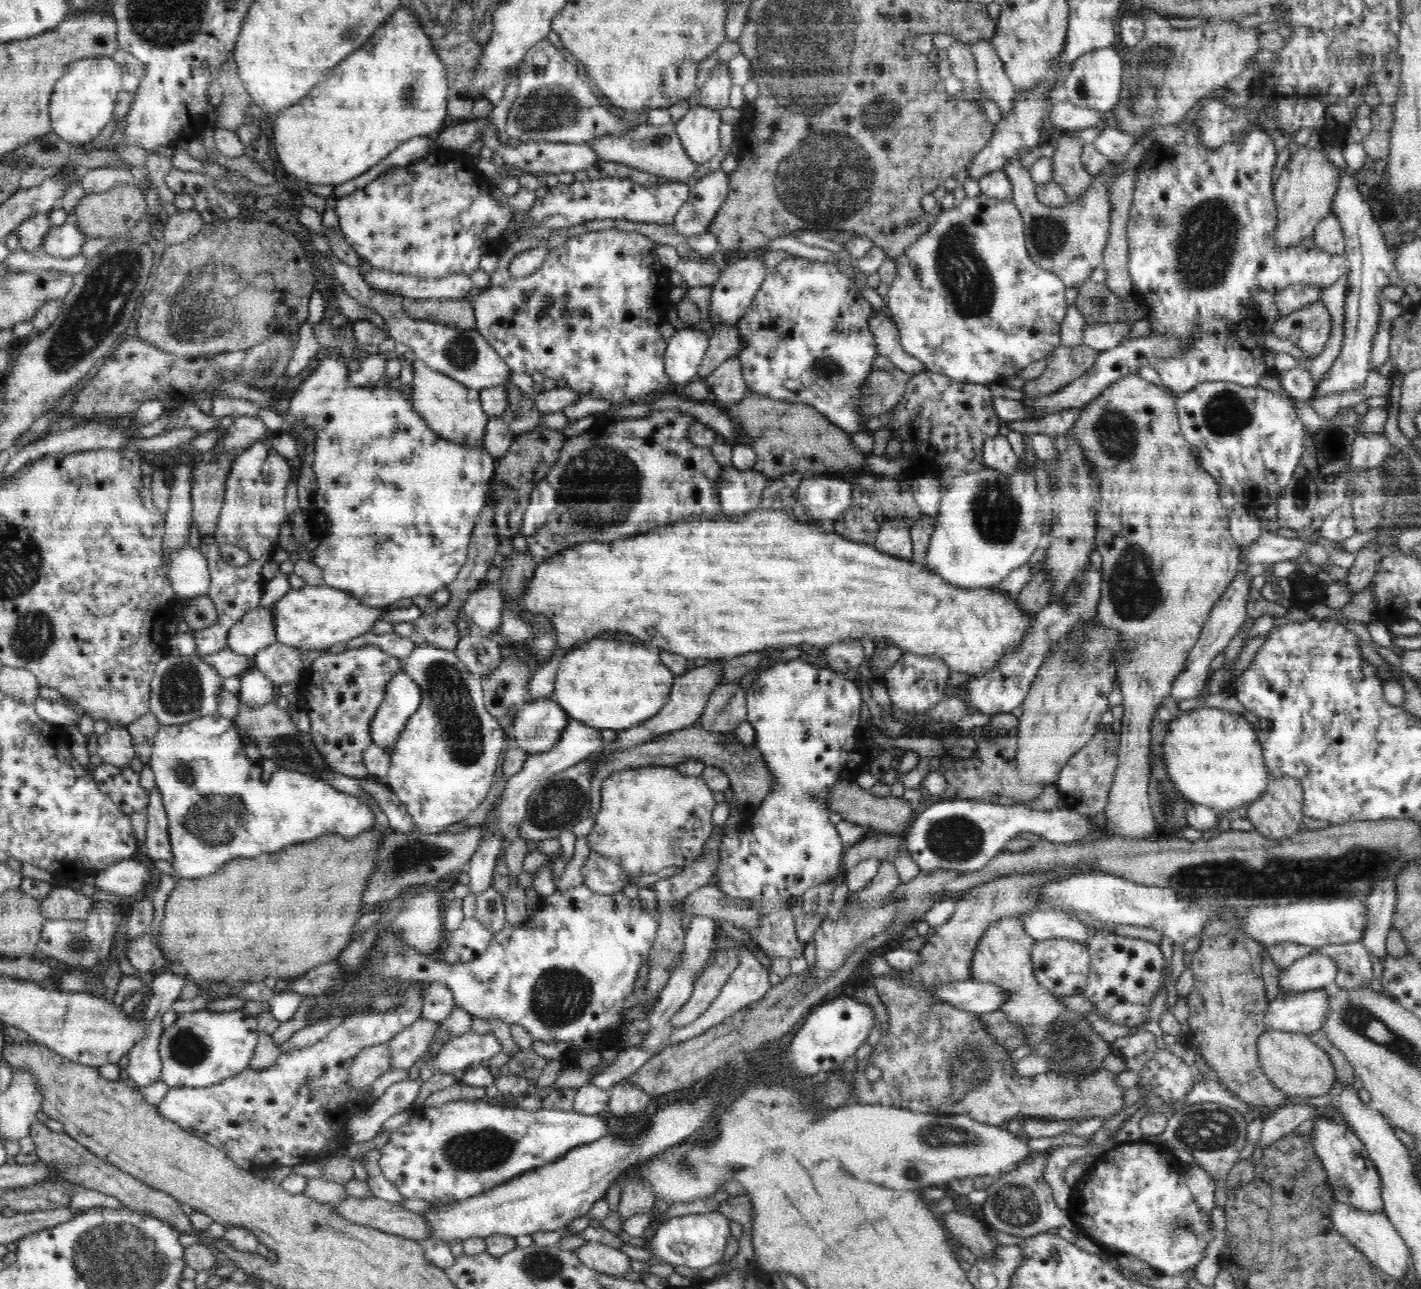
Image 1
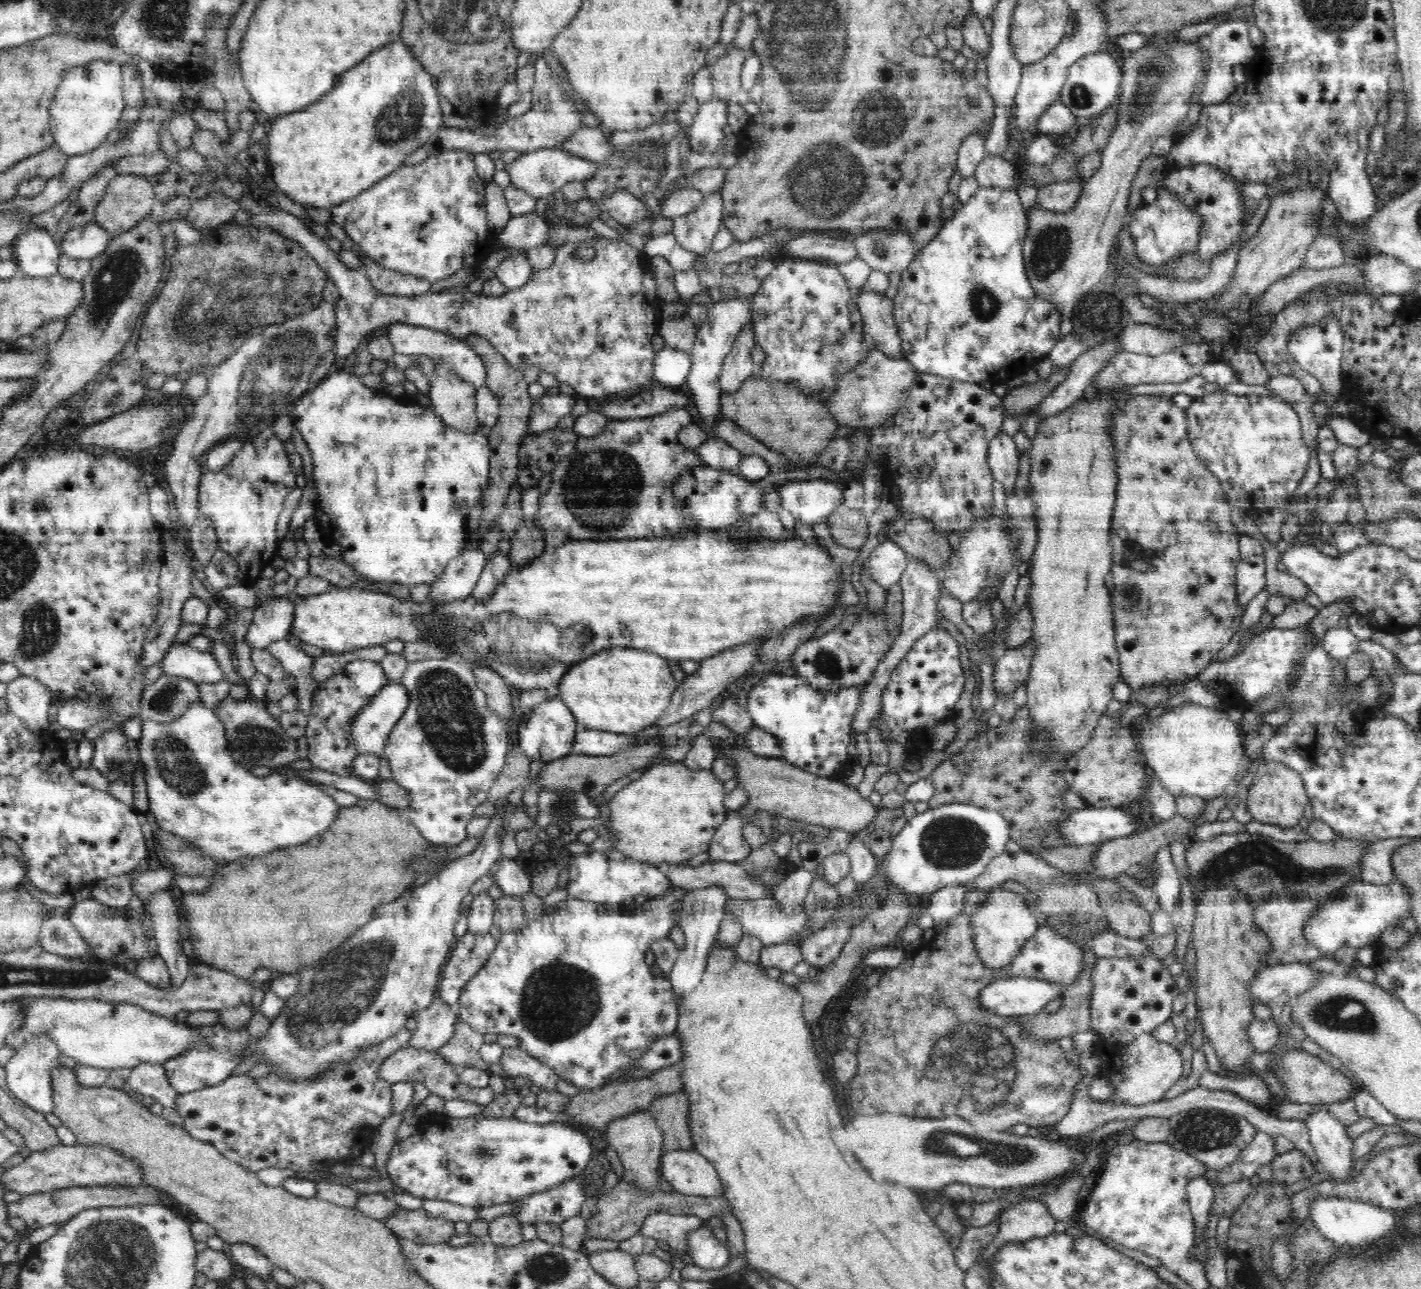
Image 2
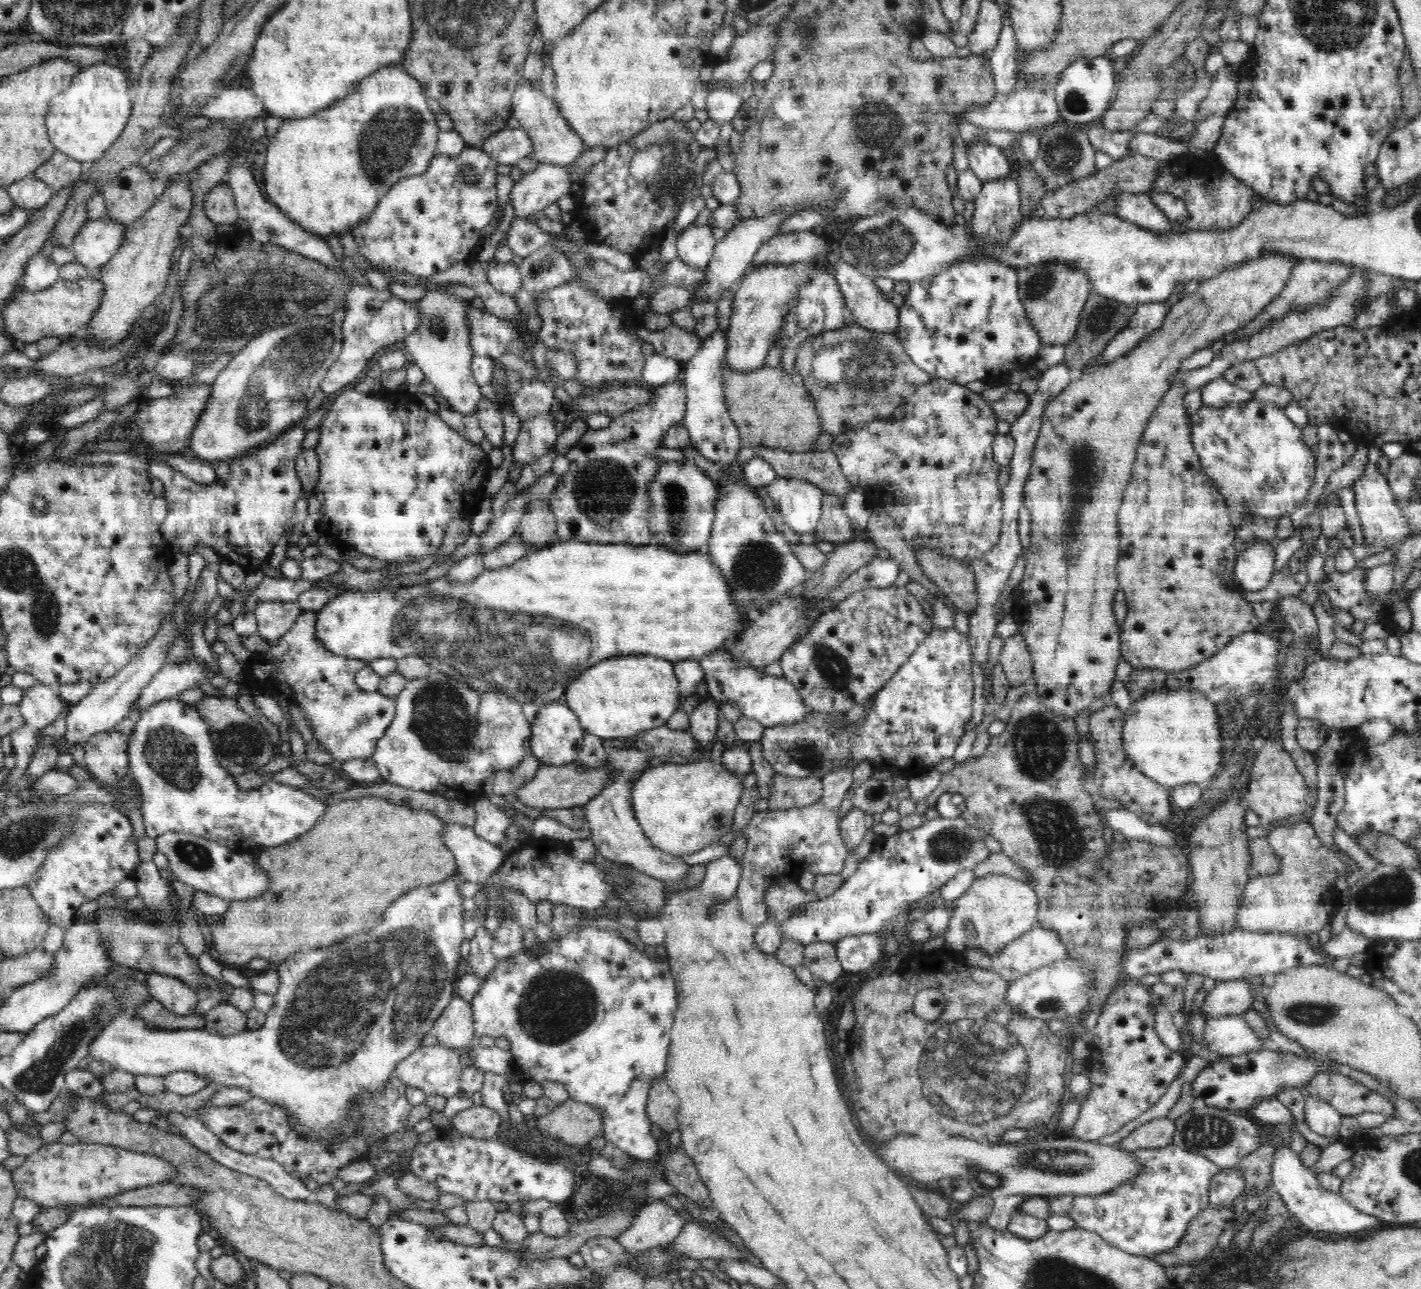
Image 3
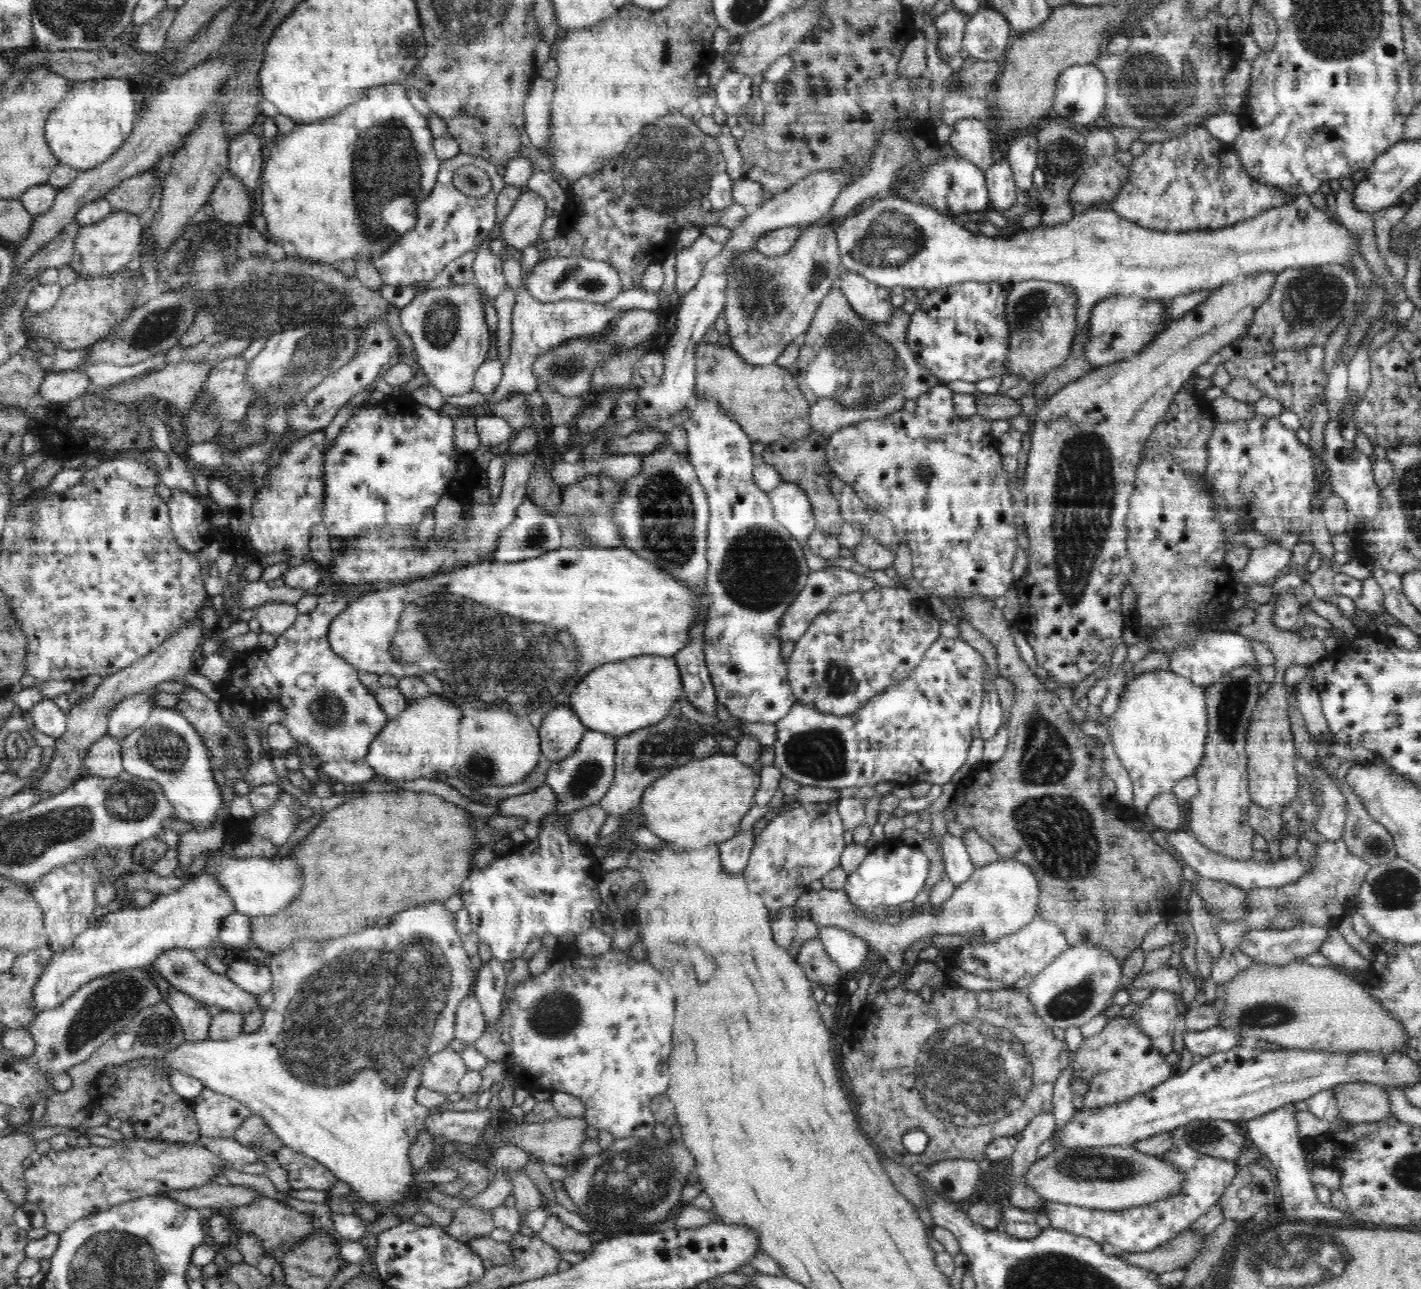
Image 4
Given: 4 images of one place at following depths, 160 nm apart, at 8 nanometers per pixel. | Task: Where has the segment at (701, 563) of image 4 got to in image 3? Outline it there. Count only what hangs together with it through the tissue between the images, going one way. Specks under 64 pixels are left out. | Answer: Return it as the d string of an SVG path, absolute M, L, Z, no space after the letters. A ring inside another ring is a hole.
M685 462L664 463L648 485L653 512L650 531L654 533L654 545L664 546L674 552L707 551L719 500L718 492L718 484L696 466Z

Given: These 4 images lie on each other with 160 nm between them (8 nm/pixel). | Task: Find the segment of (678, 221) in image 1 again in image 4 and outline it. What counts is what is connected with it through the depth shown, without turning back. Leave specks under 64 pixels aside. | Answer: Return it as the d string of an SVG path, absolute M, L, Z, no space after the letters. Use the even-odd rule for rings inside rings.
M700 235L692 244L677 252L675 290L678 304L683 296L700 280L706 263L716 256L723 246L710 237Z

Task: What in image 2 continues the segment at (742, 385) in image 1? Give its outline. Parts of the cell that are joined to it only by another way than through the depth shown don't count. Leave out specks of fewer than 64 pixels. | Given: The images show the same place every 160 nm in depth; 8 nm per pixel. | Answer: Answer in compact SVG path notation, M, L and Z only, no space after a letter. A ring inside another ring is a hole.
M751 320L740 330L736 342L722 361L719 374L720 388L723 392L734 392L742 383L753 376L756 365L751 359L751 348L758 345L753 335Z

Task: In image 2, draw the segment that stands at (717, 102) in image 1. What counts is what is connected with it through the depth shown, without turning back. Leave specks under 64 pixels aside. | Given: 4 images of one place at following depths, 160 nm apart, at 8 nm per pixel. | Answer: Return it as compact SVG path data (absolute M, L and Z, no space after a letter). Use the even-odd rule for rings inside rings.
M730 45L725 54L711 66L713 97L718 97L726 102L734 100L741 89L741 68L746 57L754 54L752 48L740 50Z

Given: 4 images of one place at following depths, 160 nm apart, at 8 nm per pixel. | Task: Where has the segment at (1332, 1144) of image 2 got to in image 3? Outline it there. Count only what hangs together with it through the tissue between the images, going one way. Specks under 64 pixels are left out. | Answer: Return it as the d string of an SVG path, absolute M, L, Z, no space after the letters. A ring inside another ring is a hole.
M1309 1094L1305 1095L1305 1122L1312 1132L1317 1132L1320 1136L1331 1138L1332 1142L1341 1138L1338 1133L1341 1124L1341 1114L1331 1104L1319 1098L1312 1098Z

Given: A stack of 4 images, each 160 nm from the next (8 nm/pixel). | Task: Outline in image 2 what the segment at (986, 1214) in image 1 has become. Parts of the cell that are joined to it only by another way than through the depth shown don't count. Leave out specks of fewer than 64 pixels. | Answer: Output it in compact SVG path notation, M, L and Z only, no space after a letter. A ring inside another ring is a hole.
M1028 1198L1007 1206L998 1216L999 1231L996 1238L980 1252L976 1263L992 1258L996 1251L1007 1242L1027 1241L1054 1233L1056 1220L1044 1201Z

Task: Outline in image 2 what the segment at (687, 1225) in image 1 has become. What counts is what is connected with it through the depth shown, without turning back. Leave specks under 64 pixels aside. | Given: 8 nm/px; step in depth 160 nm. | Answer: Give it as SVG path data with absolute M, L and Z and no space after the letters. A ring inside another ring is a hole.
M704 1223L687 1236L685 1243L687 1244L686 1255L691 1257L696 1266L706 1270L719 1269L731 1260L728 1246L716 1239Z

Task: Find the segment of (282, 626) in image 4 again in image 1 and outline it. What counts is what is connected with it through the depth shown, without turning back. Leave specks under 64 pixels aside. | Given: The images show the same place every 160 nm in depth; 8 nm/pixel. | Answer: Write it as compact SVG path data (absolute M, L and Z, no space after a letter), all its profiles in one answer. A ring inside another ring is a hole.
M260 606L232 625L227 648L241 655L254 656L260 649L276 642L272 609Z

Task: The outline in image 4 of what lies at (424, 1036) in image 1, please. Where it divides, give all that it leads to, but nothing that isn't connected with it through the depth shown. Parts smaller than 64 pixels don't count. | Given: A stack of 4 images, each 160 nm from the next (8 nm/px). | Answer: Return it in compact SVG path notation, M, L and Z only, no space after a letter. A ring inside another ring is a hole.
M468 996L455 1011L454 1036L456 1040L472 1046L473 1042L486 1032L486 1017L482 1007L474 996Z

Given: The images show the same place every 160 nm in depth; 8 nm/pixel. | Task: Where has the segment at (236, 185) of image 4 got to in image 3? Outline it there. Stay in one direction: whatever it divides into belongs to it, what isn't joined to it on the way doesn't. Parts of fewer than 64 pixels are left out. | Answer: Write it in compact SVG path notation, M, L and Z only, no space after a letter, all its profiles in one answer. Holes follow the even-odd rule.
M228 184L212 188L203 202L203 211L214 224L236 225L239 219L233 192Z

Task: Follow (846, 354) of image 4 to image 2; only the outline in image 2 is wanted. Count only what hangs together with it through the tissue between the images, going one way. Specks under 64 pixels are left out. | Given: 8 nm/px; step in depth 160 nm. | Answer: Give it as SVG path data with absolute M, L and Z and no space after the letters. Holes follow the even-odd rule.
M871 341L869 346L864 362L840 376L834 394L826 402L838 426L848 424L855 429L870 429L882 425L903 405L906 394L918 374L915 366L905 358L890 358L881 350L872 347Z

